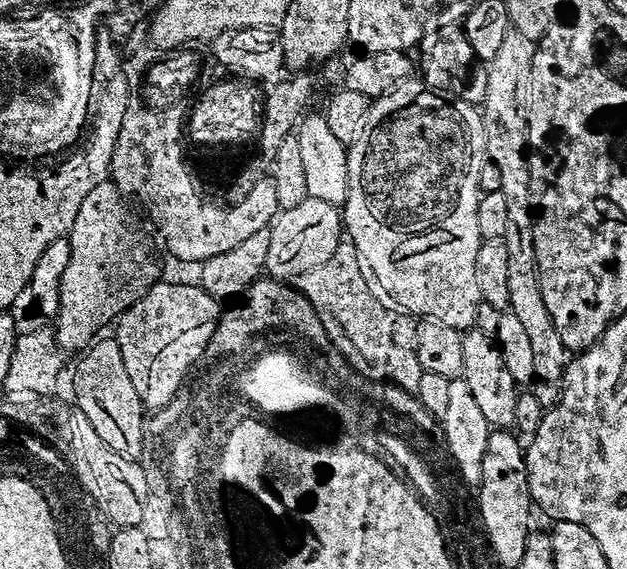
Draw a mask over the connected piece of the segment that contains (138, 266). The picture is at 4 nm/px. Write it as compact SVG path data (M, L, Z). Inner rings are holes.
M110 181L93 185L85 201L81 201L81 209L77 209L77 221L73 221L73 229L69 232L71 241L69 266L65 269L65 277L61 277L59 313L53 319L55 341L59 345L59 350L64 353L82 352L102 332L99 330L106 323L114 324L121 312L129 309L129 305L133 305L141 297L145 297L147 290L160 282L159 263L155 260L155 255L151 252L142 229L135 224L130 210L132 211L132 208L128 200L123 198L115 184Z

